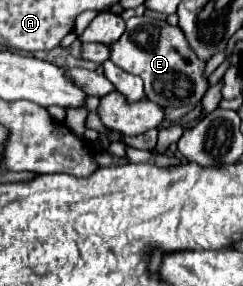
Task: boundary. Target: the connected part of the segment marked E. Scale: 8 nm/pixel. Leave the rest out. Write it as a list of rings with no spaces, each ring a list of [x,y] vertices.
[[[136,16],[126,22],[126,32],[118,42],[110,44],[110,60],[144,80],[146,98],[156,102],[158,106],[194,106],[202,100],[208,90],[208,80],[202,78],[204,62],[198,60],[190,46],[186,46],[186,38],[178,26],[168,26],[166,20],[154,20],[148,16]]]

